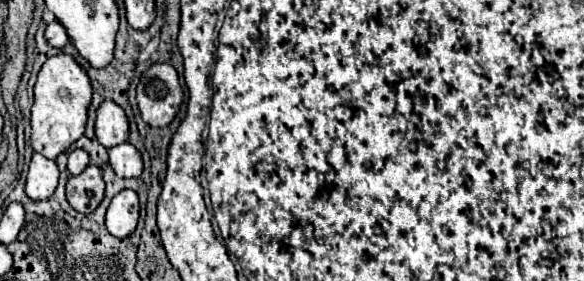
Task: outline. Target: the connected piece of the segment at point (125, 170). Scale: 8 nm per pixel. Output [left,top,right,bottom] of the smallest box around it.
[108,142,144,178]

